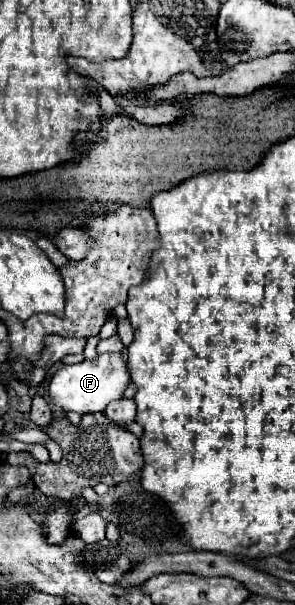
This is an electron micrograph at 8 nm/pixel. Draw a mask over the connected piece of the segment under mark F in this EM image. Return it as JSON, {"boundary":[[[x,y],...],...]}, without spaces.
{"boundary":[[[99,355],[97,359],[85,359],[83,363],[77,365],[65,365],[59,369],[49,383],[49,397],[53,401],[53,407],[59,409],[57,413],[67,413],[75,411],[79,415],[87,413],[101,413],[111,401],[119,401],[123,397],[123,391],[127,383],[131,381],[127,361],[123,361],[121,355]]]}

